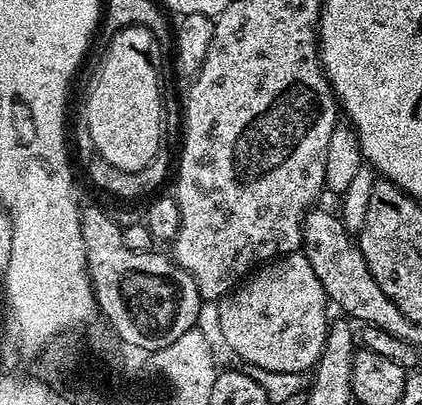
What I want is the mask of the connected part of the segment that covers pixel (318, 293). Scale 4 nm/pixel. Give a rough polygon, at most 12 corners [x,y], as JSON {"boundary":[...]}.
{"boundary":[[301,252],[255,269],[217,303],[243,363],[318,363],[328,299]]}

